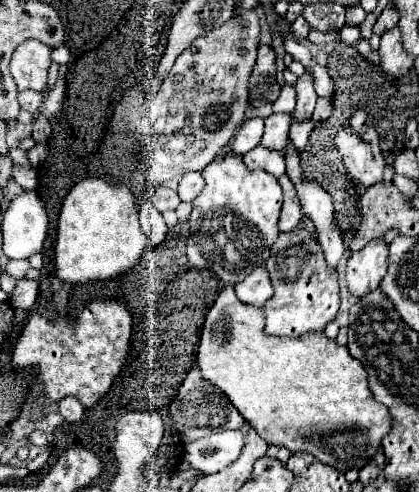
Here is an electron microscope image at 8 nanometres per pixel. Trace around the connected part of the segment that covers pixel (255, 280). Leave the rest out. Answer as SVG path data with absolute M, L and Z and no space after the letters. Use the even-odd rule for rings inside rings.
M259 266L243 282L237 282L235 292L243 304L263 306L273 296L273 286L271 286L265 266Z

